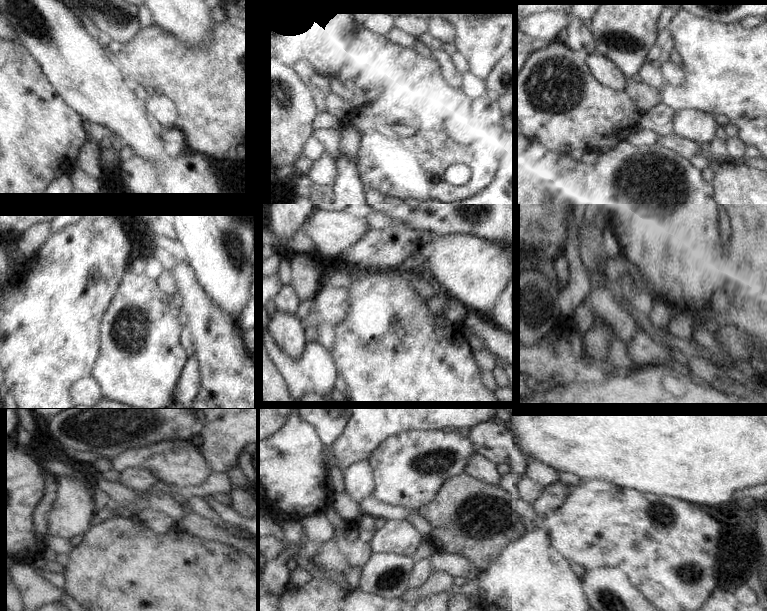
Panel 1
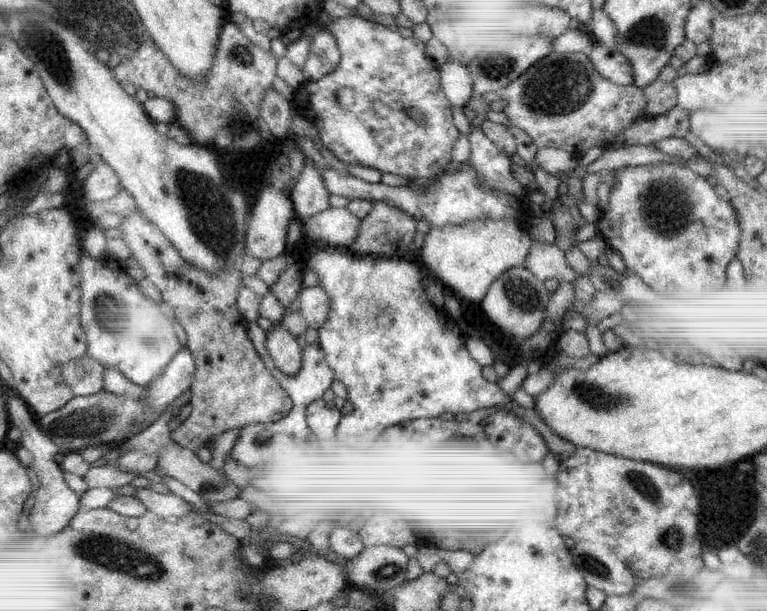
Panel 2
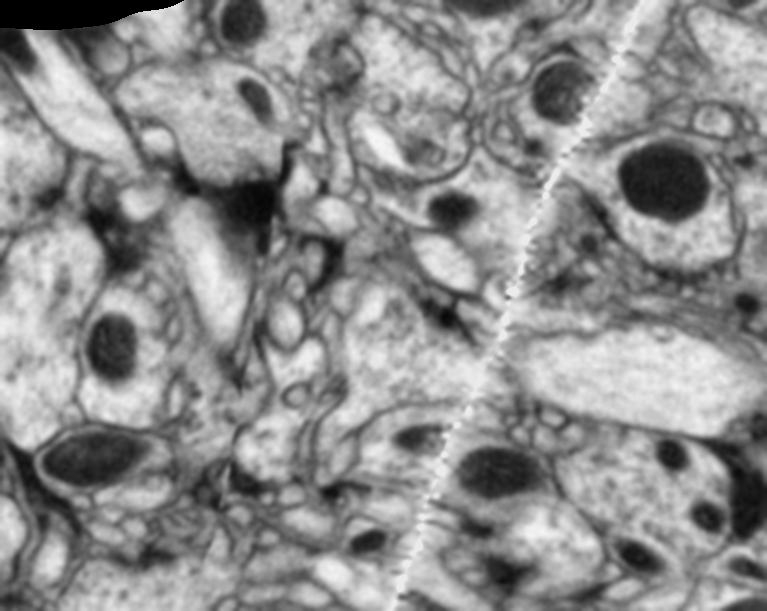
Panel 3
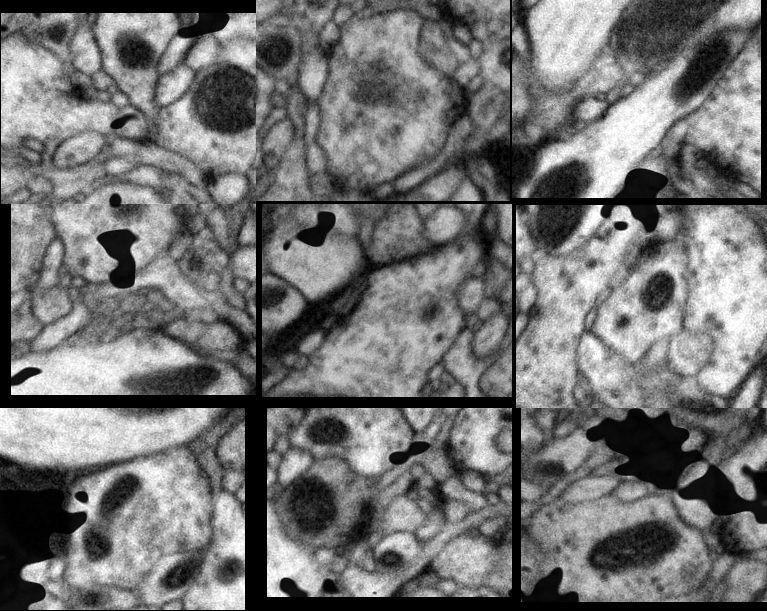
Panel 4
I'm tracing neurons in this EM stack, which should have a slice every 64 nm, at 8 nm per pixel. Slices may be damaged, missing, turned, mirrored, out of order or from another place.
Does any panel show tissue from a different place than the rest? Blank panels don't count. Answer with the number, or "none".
none

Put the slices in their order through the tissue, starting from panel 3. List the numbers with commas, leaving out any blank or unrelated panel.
3, 1, 2, 4

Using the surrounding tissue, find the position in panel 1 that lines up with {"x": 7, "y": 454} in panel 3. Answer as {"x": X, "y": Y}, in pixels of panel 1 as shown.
{"x": 27, "y": 417}

